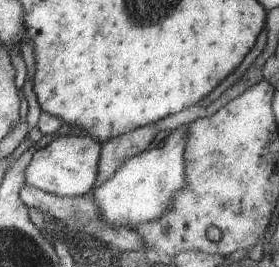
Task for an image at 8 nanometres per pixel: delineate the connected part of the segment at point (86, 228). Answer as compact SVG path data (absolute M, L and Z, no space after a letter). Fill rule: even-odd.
M23 186L19 192L20 200L27 207L35 207L41 211L46 219L54 219L63 226L80 232L81 234L97 237L99 241L104 242L114 251L135 251L142 248L143 240L131 228L127 226L118 226L111 223L102 216L101 208L95 201L94 191L88 191L82 196L60 196L55 195L33 186Z

